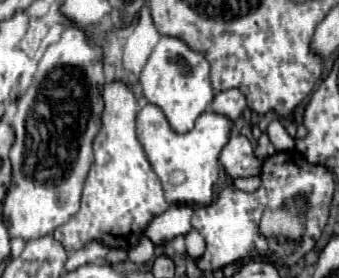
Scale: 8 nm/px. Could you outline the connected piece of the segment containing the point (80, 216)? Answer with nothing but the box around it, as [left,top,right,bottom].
[55,83,169,253]

